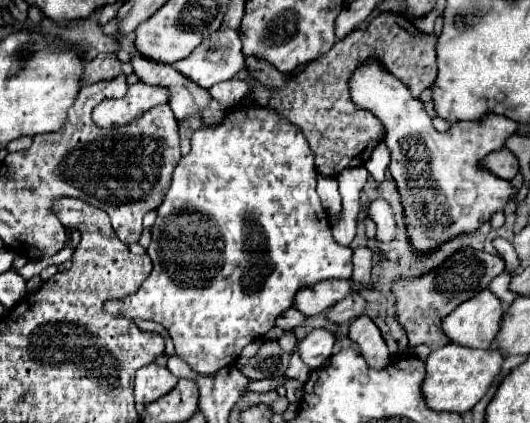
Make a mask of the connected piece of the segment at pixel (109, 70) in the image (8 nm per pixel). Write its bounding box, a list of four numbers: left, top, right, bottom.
[82,53,122,85]

